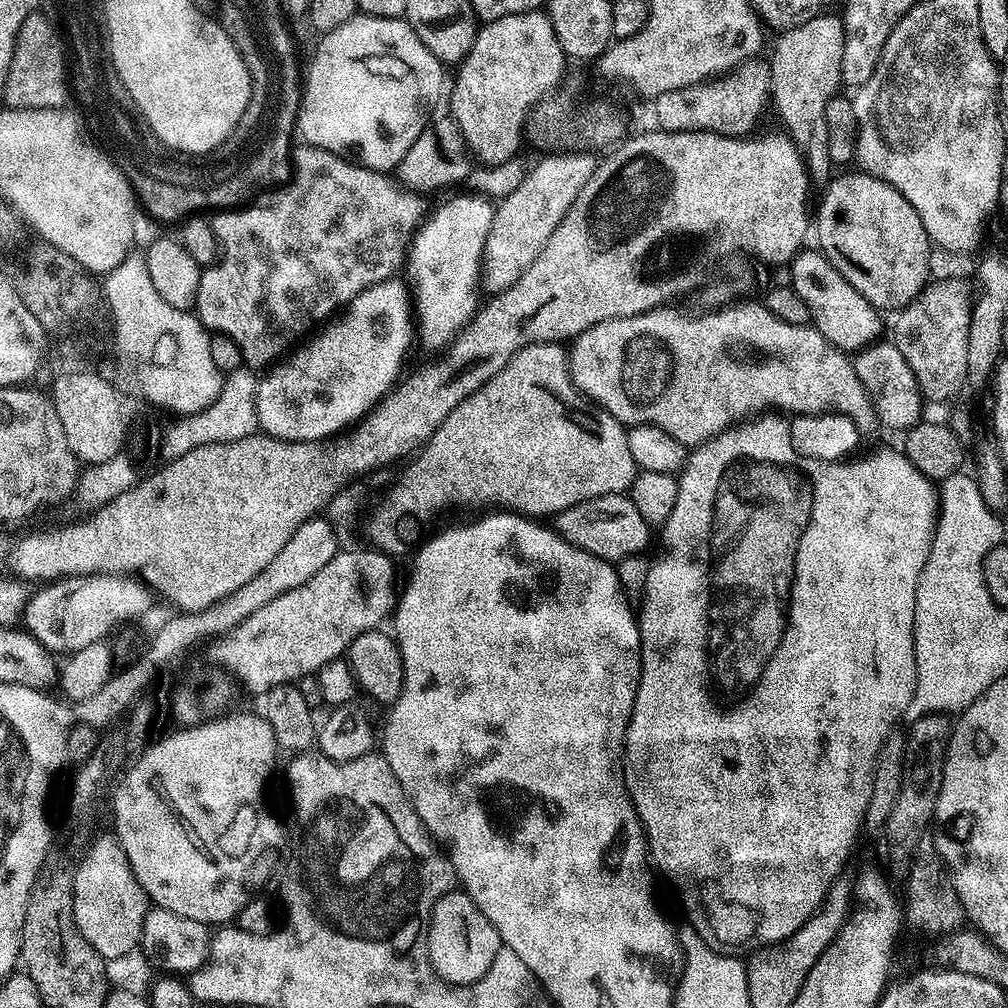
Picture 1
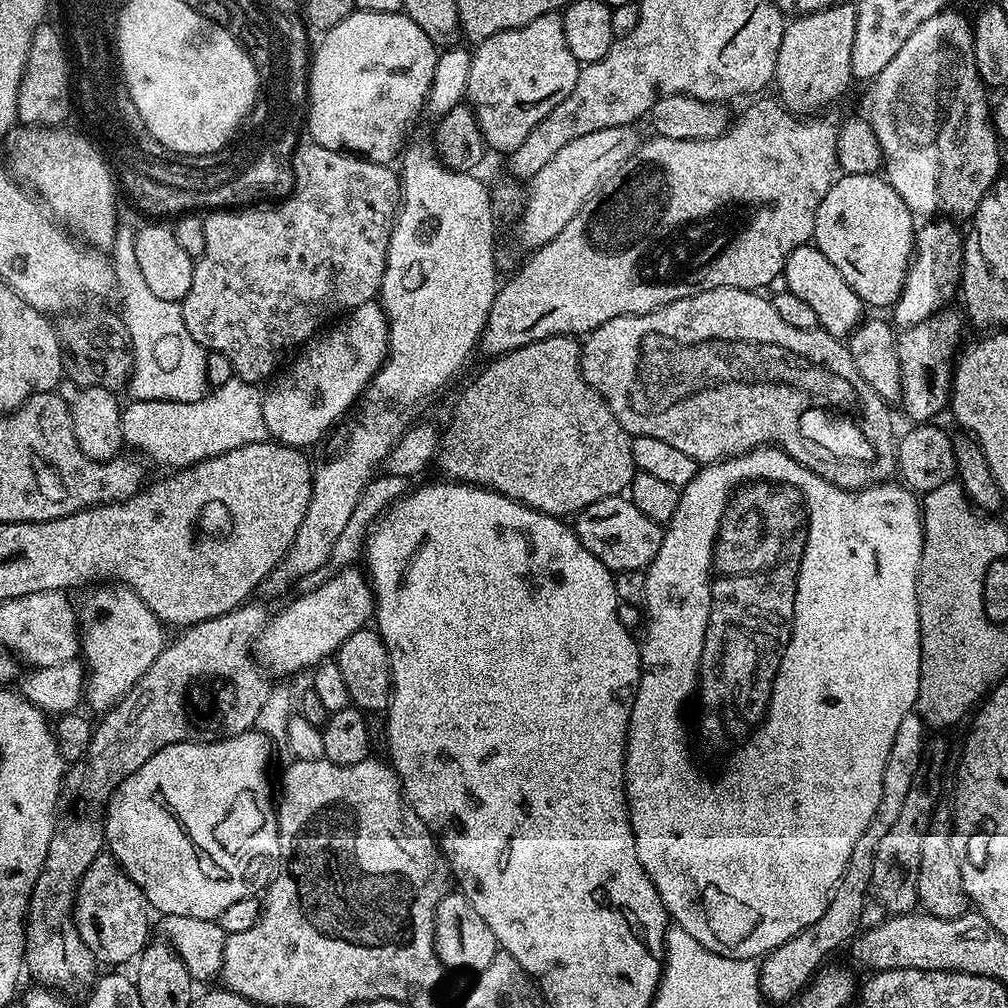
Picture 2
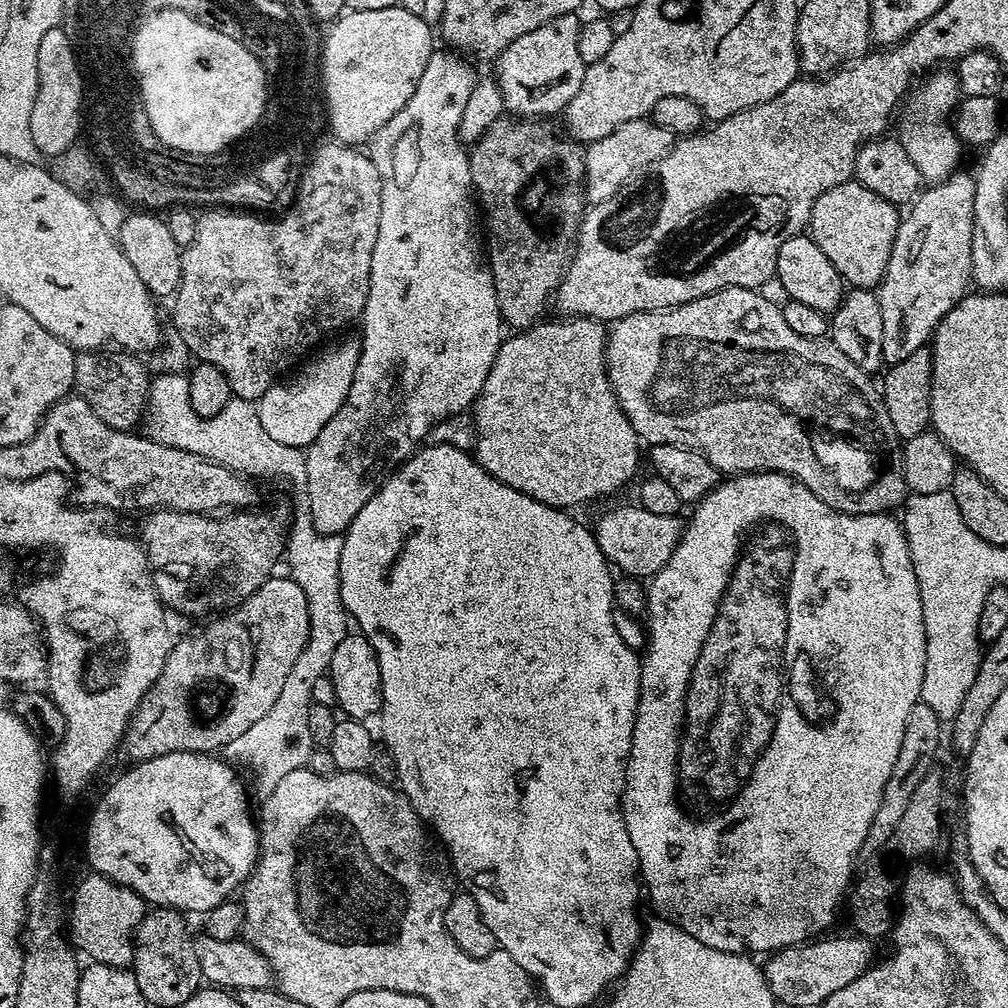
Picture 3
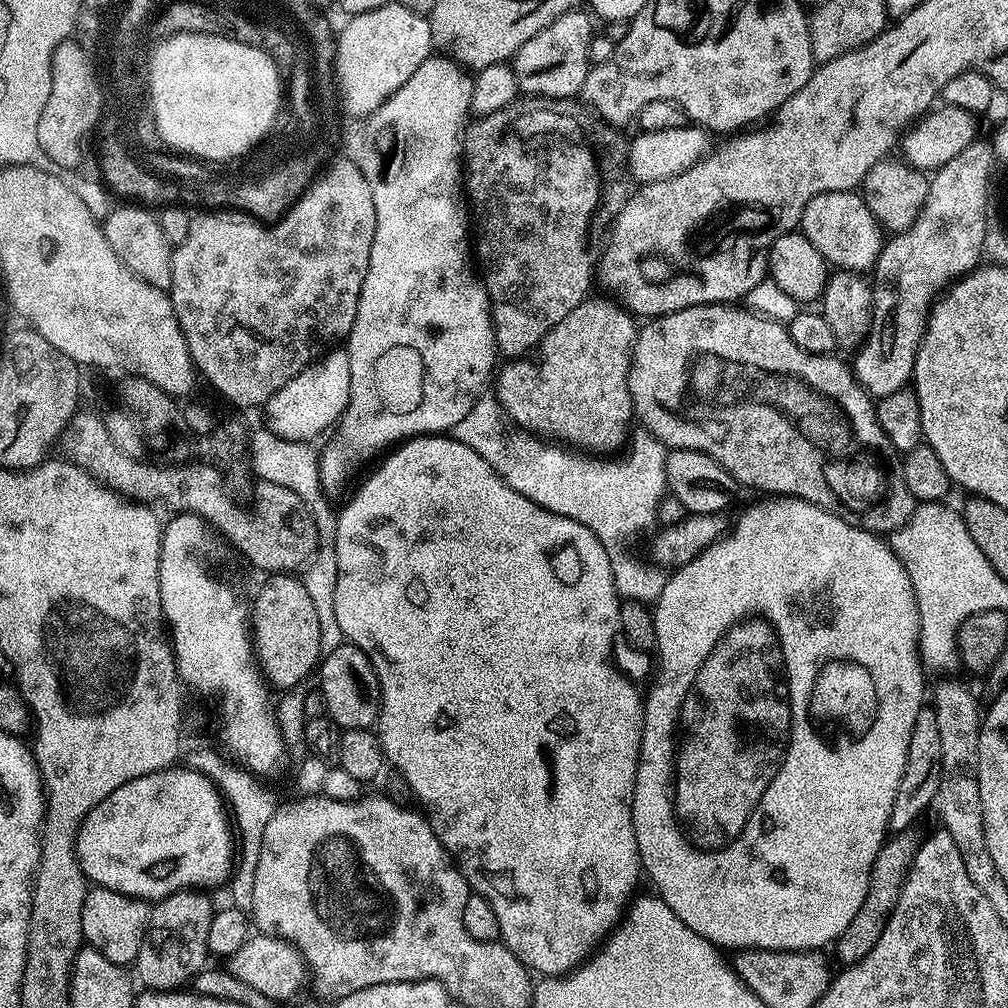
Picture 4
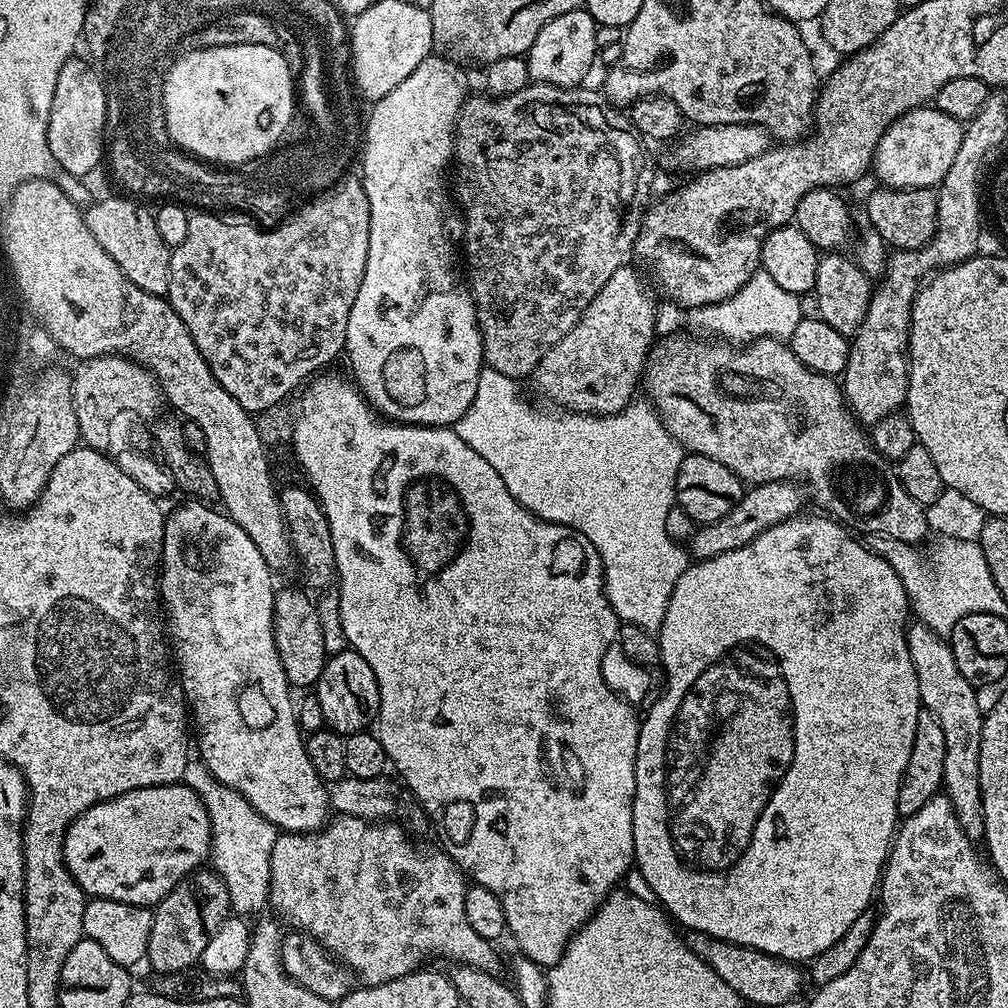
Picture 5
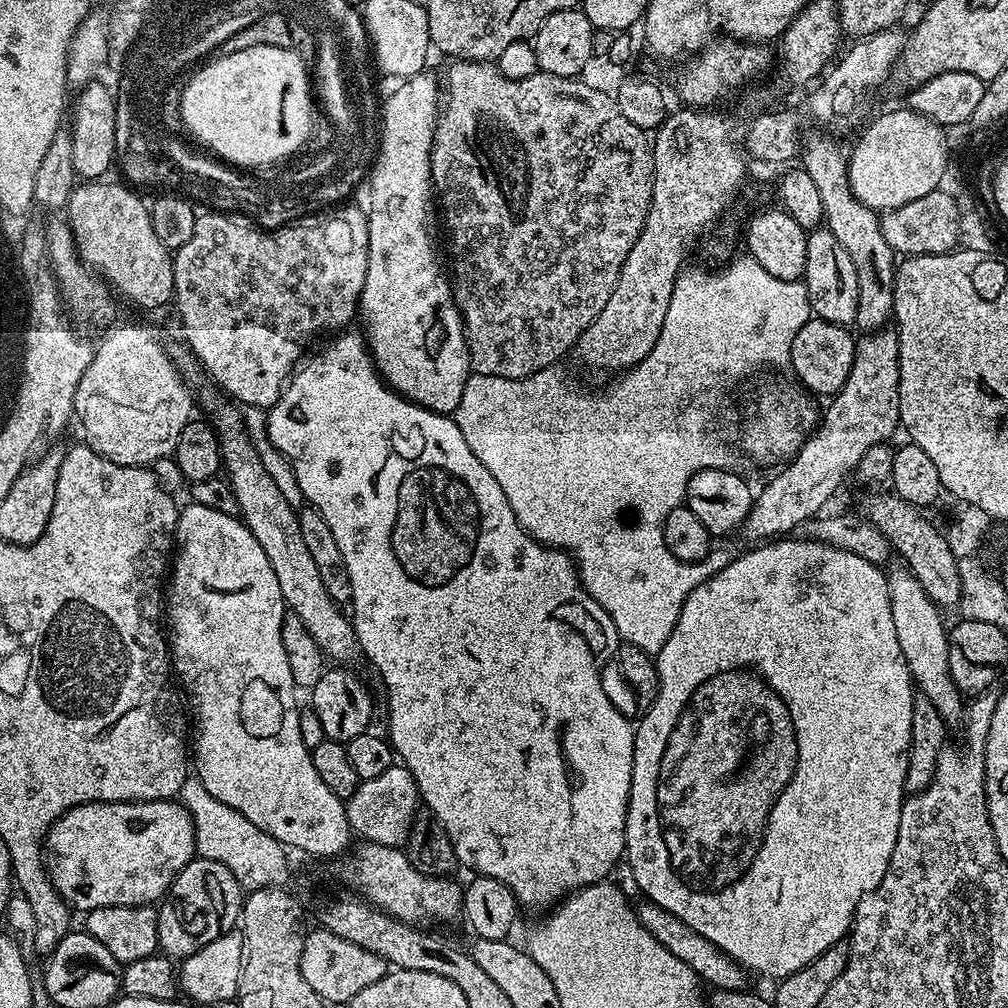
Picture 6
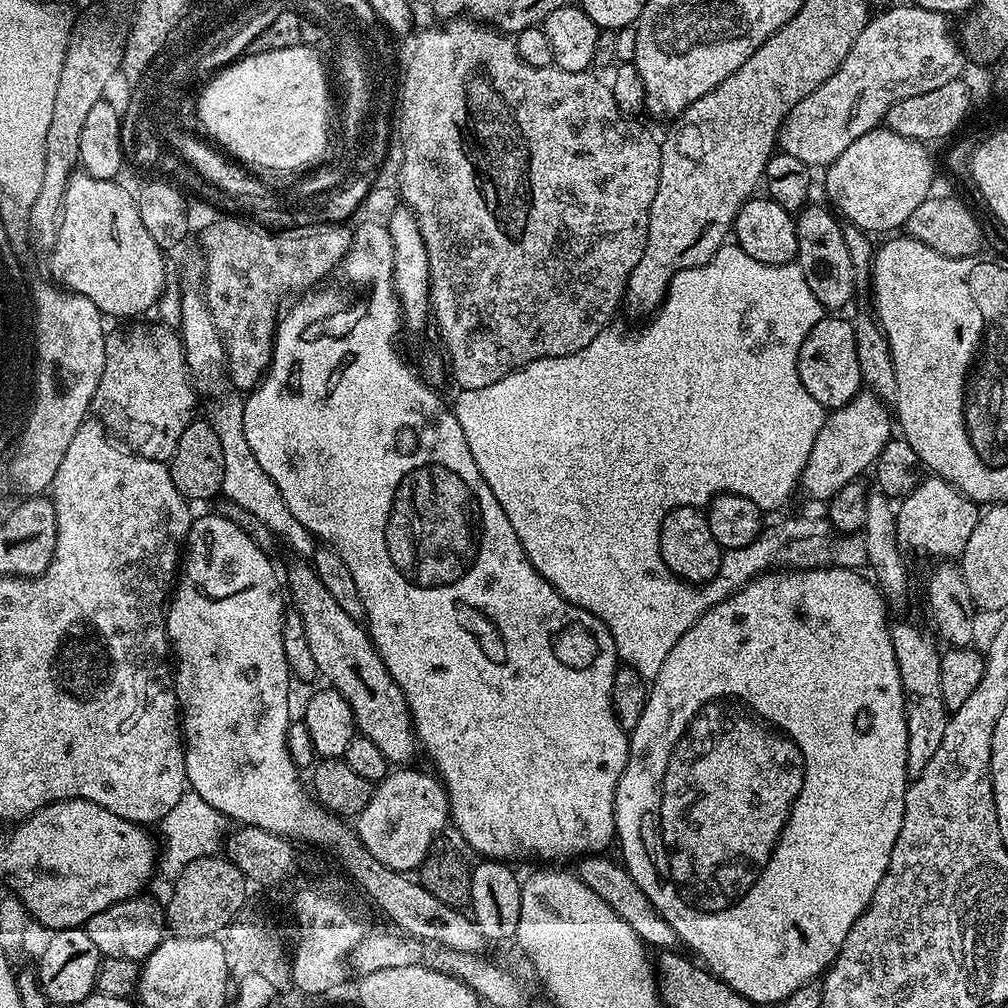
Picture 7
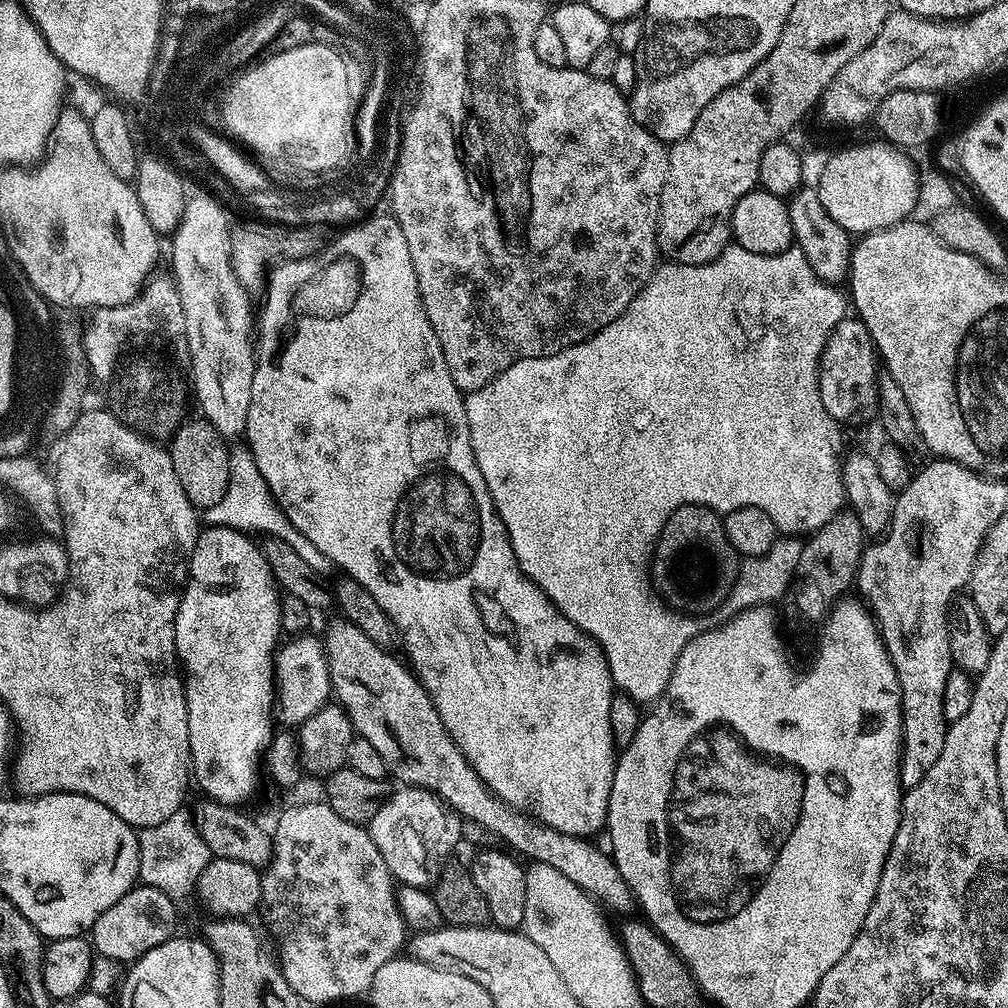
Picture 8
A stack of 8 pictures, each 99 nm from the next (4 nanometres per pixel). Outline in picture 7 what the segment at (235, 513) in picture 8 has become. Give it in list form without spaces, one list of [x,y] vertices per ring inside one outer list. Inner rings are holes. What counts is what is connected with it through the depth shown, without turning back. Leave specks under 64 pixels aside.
[[[224,396],[221,400],[212,400],[208,404],[206,419],[214,434],[218,434],[218,442],[222,445],[222,458],[224,459],[224,477],[220,487],[223,499],[233,500],[250,514],[255,514],[261,522],[266,522],[270,530],[281,541],[284,540],[297,552],[297,557],[308,558],[314,552],[314,537],[309,534],[290,514],[282,494],[278,494],[278,486],[258,466],[258,458],[254,458],[254,450],[250,450],[250,442],[246,442],[246,430],[244,429],[244,400],[236,396]]]

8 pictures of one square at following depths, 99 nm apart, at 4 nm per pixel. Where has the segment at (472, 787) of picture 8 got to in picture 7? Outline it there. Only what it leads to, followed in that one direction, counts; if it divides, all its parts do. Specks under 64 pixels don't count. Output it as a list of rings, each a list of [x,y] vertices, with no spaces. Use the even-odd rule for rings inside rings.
[[[296,562],[288,572],[286,588],[292,591],[294,611],[302,618],[305,626],[306,640],[310,646],[317,670],[327,683],[339,690],[342,698],[350,702],[350,710],[354,710],[356,727],[359,735],[370,738],[382,754],[386,754],[389,765],[404,766],[415,752],[418,752],[416,732],[412,728],[412,715],[408,713],[408,703],[394,678],[390,678],[390,670],[382,662],[382,658],[372,645],[367,631],[334,602],[334,594],[326,590],[320,581],[315,567],[308,562]],[[604,854],[583,857],[579,861],[580,880],[586,882],[586,886],[590,886],[590,890],[594,890],[594,894],[598,894],[598,898],[602,898],[602,902],[606,902],[606,906],[610,906],[610,910],[614,910],[614,914],[618,914],[618,918],[622,918],[622,922],[626,922],[626,926],[630,926],[630,930],[634,930],[634,934],[638,934],[638,938],[643,940],[649,949],[675,949],[678,941],[674,934],[674,926],[670,926],[670,922],[666,922],[666,918],[662,918],[662,914],[658,914],[658,910],[654,910],[650,898],[646,898],[646,894],[642,894],[638,882],[634,882],[634,878],[630,878],[628,869],[624,867],[623,863],[616,861],[615,864],[614,861],[607,860],[608,858]]]

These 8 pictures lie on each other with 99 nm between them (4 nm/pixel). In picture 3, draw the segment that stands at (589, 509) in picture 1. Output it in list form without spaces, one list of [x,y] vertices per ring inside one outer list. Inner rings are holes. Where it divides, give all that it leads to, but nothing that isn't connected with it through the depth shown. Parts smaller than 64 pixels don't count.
[[[639,506],[612,508],[597,524],[594,524],[596,541],[613,569],[621,568],[625,577],[651,578],[670,562],[670,554],[680,541],[686,527],[679,515],[650,514],[650,510]]]

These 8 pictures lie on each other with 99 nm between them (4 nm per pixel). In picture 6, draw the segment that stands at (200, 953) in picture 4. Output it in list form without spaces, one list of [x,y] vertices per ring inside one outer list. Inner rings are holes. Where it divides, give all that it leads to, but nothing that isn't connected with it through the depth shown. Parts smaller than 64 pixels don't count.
[[[193,858],[175,876],[166,895],[159,901],[156,913],[159,951],[169,958],[183,958],[214,942],[222,935],[220,923],[224,920],[224,900],[239,901],[241,896],[240,884],[226,866],[216,861]]]

